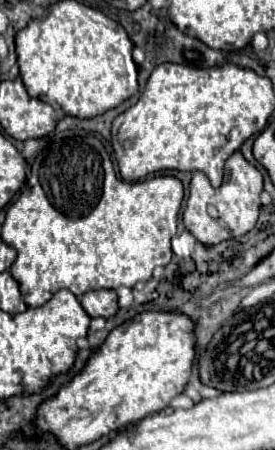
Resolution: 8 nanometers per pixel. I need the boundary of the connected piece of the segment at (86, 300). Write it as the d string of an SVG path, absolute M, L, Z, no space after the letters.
M90 290L80 298L80 304L92 318L110 318L118 312L118 300L114 290Z

